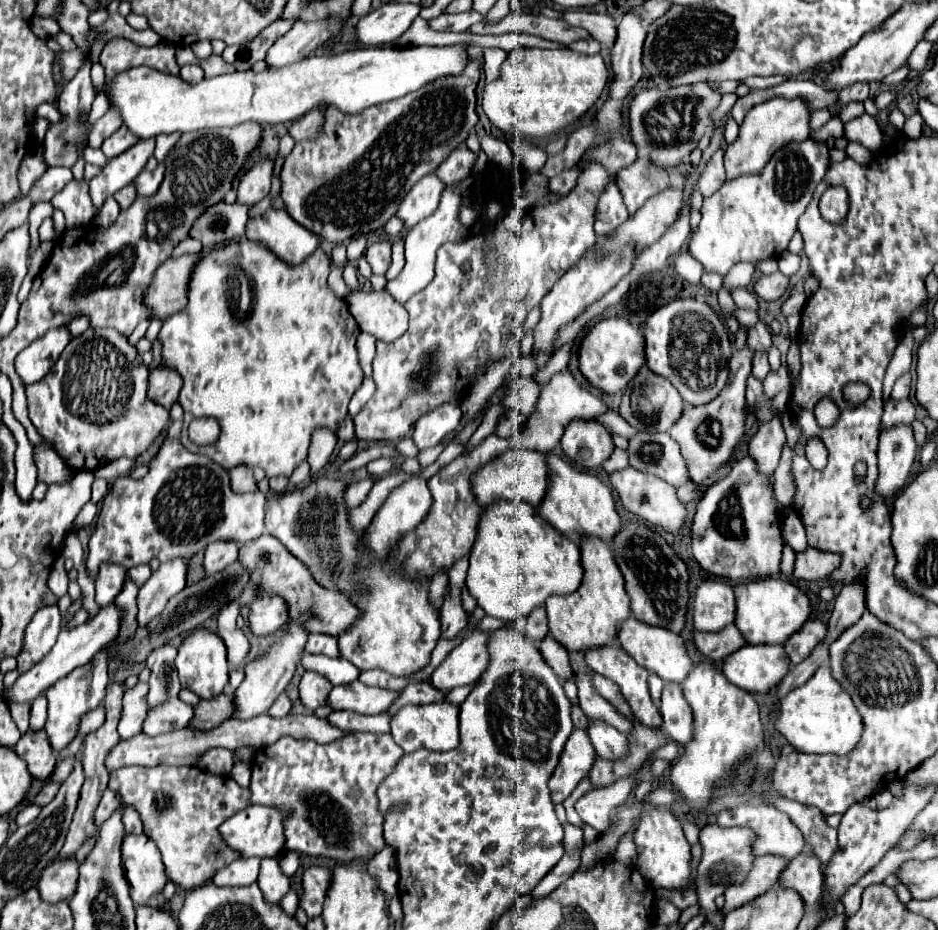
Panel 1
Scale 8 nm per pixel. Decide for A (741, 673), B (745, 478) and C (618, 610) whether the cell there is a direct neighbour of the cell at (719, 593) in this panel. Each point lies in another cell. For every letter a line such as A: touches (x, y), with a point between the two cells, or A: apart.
A: apart
B: touches (722, 578)
C: apart

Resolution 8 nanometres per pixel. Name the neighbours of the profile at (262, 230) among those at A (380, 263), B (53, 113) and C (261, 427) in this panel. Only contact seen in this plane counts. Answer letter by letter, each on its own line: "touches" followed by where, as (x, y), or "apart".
A: apart
B: apart
C: touches (276, 256)

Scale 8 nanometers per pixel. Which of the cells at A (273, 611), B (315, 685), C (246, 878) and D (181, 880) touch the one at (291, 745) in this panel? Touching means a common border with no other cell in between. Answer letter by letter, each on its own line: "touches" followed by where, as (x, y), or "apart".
A: apart
B: apart
C: apart
D: touches (250, 795)

